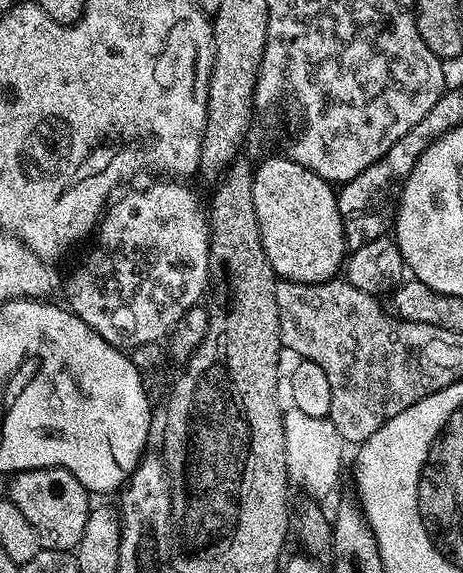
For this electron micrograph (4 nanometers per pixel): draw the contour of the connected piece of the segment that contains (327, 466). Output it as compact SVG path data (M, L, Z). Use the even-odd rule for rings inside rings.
M289 406L283 412L285 423L285 449L287 474L294 482L302 485L311 498L322 499L330 494L338 483L346 442L327 417L314 417Z

